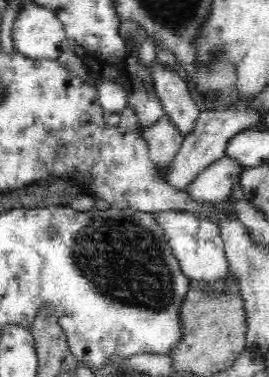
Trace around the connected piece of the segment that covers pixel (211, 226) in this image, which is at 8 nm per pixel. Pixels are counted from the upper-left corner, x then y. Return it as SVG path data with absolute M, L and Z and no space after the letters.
M177 210L158 211L156 213L157 223L164 230L166 241L172 248L174 257L178 260L181 272L189 279L189 284L200 283L202 288L220 288L222 281L227 279L229 264L225 256L225 245L219 231L217 223L212 223L208 219L203 219L194 213L182 212Z

